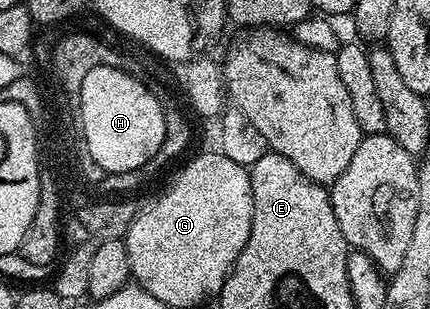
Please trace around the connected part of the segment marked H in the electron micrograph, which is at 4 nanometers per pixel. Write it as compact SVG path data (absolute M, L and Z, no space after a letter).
M98 67L86 74L81 84L80 117L89 153L107 175L120 175L145 165L165 141L162 107L146 84L121 69Z

